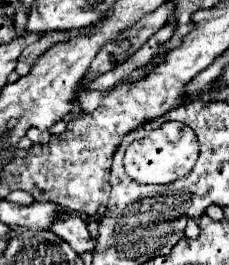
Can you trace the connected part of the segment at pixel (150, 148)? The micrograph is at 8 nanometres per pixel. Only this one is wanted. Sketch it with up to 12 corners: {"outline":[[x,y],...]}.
{"outline":[[165,122],[129,144],[139,184],[169,184],[199,156],[195,132]]}

